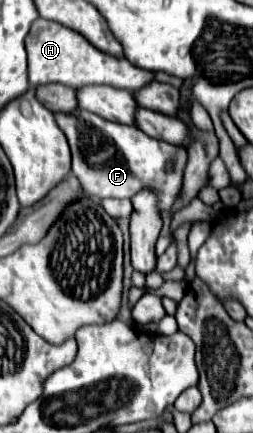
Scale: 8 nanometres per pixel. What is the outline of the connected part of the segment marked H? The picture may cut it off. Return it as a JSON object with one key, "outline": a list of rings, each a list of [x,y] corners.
{"outline":[[[35,19],[35,23],[31,23],[31,29],[25,39],[25,49],[29,55],[31,87],[45,83],[61,83],[73,89],[79,89],[83,85],[111,85],[117,89],[137,91],[153,79],[151,71],[135,67],[125,57],[113,57],[109,53],[99,51],[81,33],[47,19]]]}

